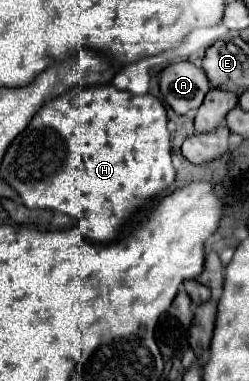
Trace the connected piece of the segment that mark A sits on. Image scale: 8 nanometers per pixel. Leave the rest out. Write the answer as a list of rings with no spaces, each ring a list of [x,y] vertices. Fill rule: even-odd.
[[[174,62],[160,74],[160,92],[176,114],[196,110],[210,90],[204,70],[192,62]]]

